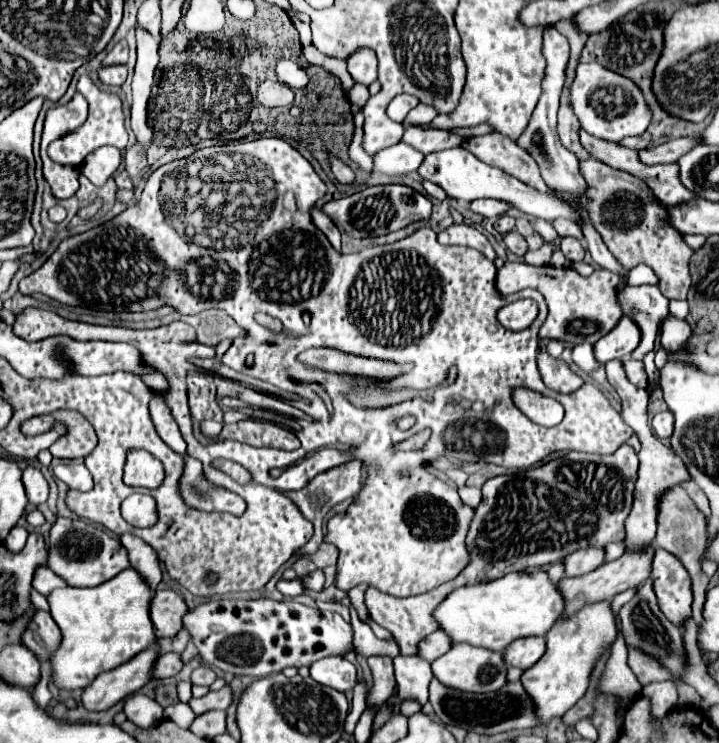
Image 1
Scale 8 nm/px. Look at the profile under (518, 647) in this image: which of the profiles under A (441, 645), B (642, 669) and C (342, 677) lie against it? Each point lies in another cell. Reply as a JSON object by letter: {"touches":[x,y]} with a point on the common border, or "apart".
{"A":"apart","B":"apart","C":"apart"}

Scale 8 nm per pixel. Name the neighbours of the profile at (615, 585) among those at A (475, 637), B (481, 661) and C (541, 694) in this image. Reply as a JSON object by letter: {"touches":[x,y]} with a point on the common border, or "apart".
{"A":{"touches":[563,597]},"B":"apart","C":{"touches":[586,604]}}

